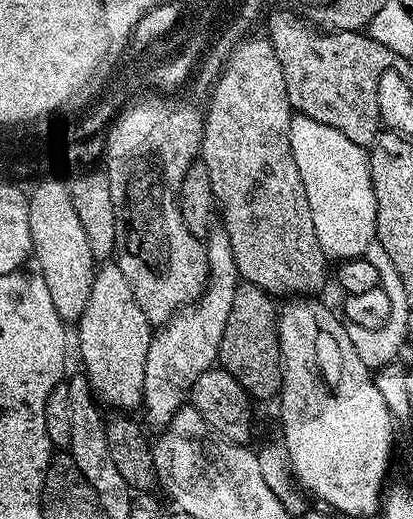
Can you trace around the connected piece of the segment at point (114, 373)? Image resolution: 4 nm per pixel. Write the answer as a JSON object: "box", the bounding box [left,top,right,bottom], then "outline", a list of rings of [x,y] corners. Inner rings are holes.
{"box":[77,264,153,411],"outline":[[[103,264],[96,269],[93,292],[89,292],[89,304],[85,304],[77,329],[79,354],[83,357],[81,370],[91,385],[92,395],[104,407],[112,406],[112,411],[138,411],[143,405],[145,356],[149,352],[153,327],[145,312],[141,312],[131,282],[125,280],[125,272],[121,272],[119,265]]]}

